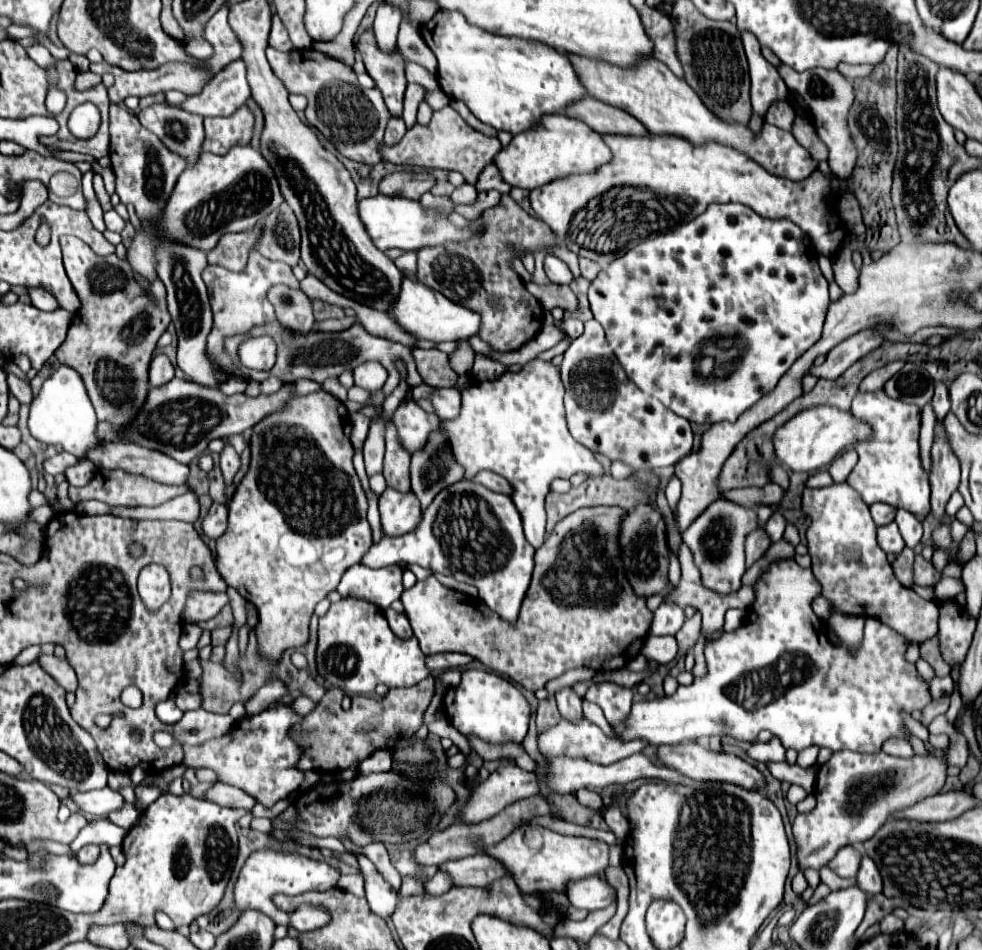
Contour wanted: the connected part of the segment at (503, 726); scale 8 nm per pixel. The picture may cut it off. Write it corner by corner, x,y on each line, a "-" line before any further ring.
465,670
461,684
447,688
443,710
461,734
475,734
487,742
521,742
529,726
529,704
523,694
509,680
485,670

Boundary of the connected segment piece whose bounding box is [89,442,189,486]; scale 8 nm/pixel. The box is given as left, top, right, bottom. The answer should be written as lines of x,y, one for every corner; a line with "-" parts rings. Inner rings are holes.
101,444
89,460
103,468
127,468
129,472
137,472
169,486
183,486
189,482
189,466
159,450
141,448
137,444

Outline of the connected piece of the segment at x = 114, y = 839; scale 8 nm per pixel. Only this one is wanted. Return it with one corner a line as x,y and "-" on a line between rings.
93,820
89,822
70,845
71,852
78,852
88,844
107,844
107,846
121,846
125,836
123,828
117,828
109,820

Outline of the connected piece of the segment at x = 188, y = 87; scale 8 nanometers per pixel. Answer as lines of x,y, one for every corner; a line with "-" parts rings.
165,64
155,70
145,72
127,72
123,68
99,66
95,72
111,72
115,74
115,94
109,94
111,102
123,102
129,96
151,96
163,90
181,90
185,94
199,94
205,80
201,80
201,72
193,72
187,64

